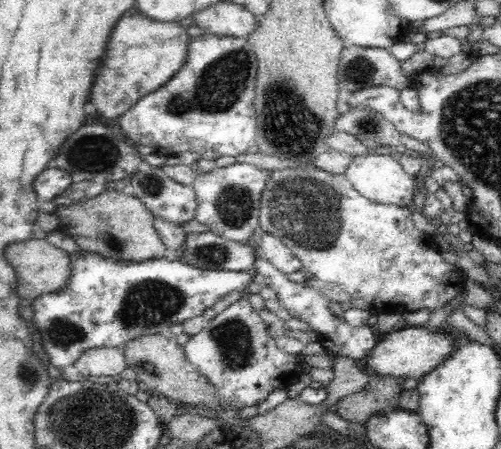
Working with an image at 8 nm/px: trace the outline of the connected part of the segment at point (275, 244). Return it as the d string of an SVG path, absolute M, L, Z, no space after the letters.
M265 233L260 240L261 256L275 266L287 277L291 273L302 270L301 260L296 258L288 246L284 245L276 236Z

